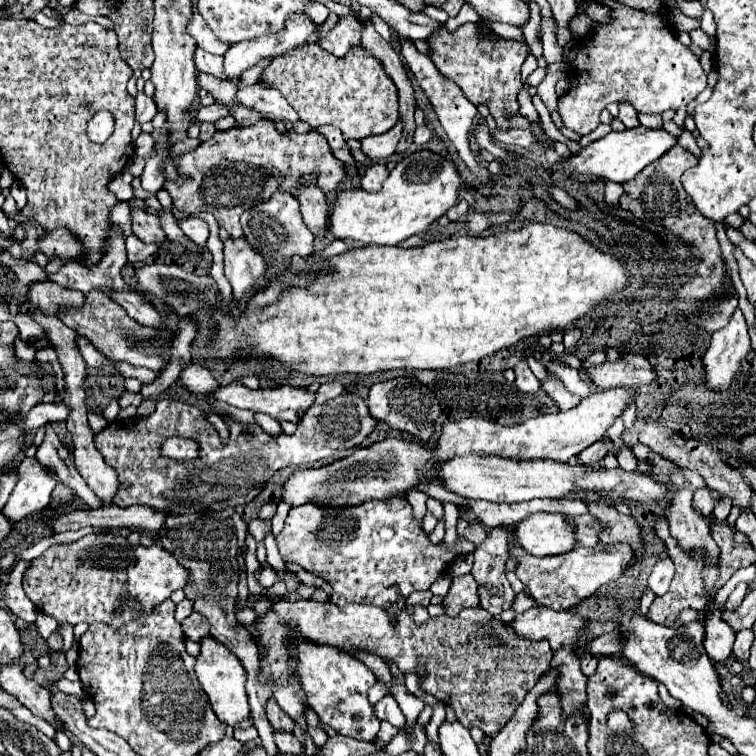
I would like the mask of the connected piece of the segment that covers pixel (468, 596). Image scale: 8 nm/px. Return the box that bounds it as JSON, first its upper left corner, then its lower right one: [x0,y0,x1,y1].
[441,573,479,617]

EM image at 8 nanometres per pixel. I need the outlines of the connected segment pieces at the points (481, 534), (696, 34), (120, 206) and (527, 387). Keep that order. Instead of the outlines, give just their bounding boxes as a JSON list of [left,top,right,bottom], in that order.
[[457,519,487,545],[689,29,711,51],[110,202,132,238],[513,361,541,393]]

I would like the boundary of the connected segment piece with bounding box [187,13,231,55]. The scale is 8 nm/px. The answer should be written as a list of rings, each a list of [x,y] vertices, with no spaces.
[[[193,13],[193,19],[191,19],[191,23],[189,23],[187,29],[189,29],[189,33],[195,37],[197,45],[199,45],[201,49],[205,49],[207,53],[225,55],[227,49],[231,47],[231,45],[223,45],[223,41],[219,41],[219,39],[211,33],[209,25],[203,21],[203,17],[201,17],[199,13]]]

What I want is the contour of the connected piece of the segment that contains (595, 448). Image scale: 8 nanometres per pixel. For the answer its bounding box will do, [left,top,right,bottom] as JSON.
[579,441,617,465]

